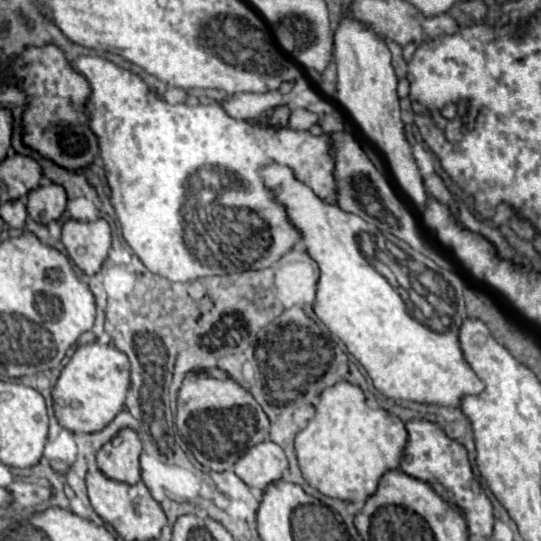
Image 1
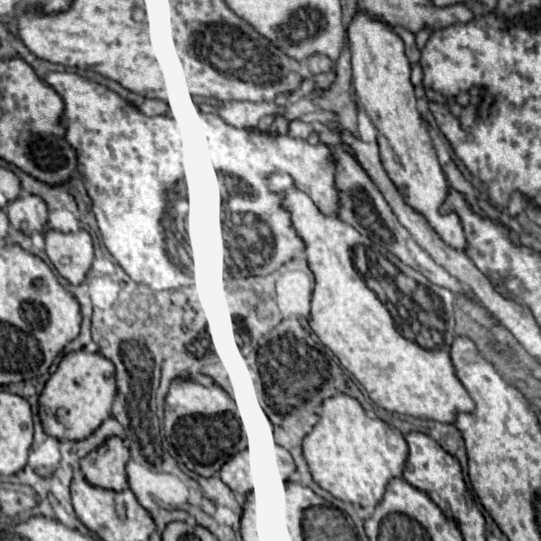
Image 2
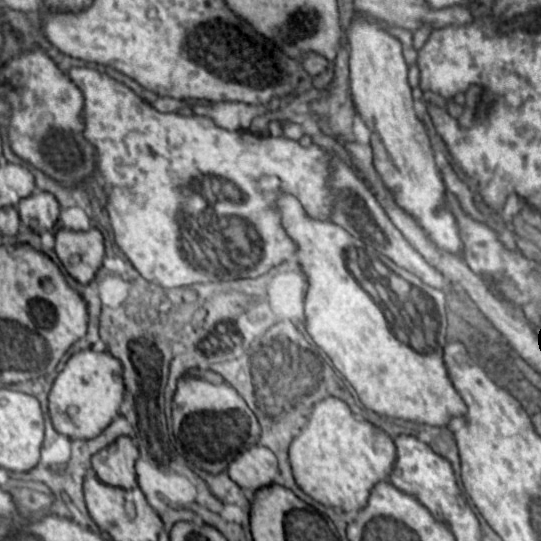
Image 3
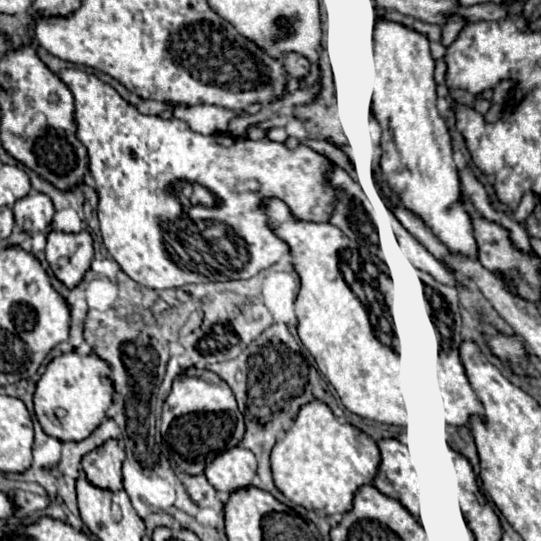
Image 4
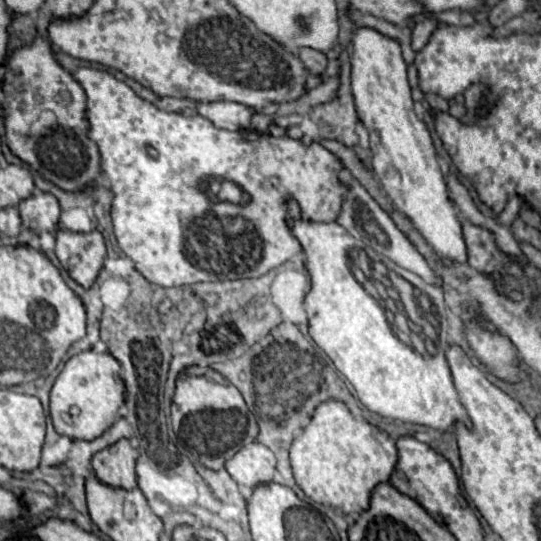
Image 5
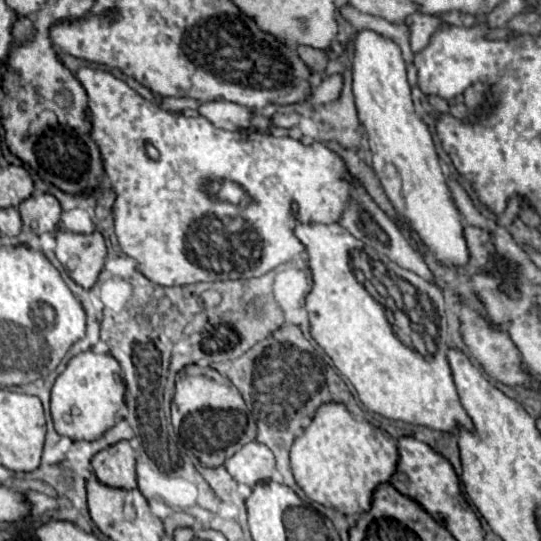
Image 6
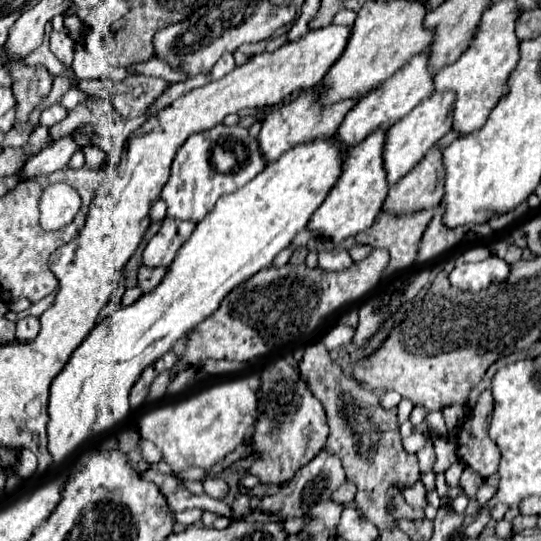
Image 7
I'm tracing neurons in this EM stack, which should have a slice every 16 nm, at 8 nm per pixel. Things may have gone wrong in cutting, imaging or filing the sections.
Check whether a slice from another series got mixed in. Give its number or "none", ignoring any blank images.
7

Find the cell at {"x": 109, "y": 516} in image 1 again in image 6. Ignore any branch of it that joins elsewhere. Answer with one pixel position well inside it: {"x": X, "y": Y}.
{"x": 140, "y": 529}

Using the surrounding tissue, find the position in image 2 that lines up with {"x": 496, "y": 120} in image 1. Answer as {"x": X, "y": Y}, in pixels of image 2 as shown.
{"x": 509, "y": 109}

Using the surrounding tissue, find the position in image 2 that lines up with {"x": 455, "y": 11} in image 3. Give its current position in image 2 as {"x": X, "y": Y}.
{"x": 457, "y": 11}

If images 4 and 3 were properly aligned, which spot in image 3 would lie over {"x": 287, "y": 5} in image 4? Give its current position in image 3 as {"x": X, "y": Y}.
{"x": 305, "y": 2}

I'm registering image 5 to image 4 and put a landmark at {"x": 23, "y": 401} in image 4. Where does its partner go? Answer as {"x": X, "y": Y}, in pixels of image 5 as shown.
{"x": 38, "y": 399}

